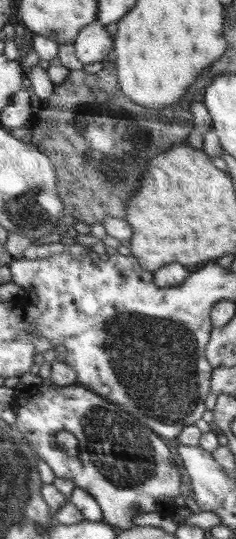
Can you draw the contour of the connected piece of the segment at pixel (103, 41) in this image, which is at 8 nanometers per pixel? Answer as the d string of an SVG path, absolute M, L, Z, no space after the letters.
M99 23L87 25L73 43L77 59L82 65L105 62L110 51L113 51L114 39L106 31L106 27Z

